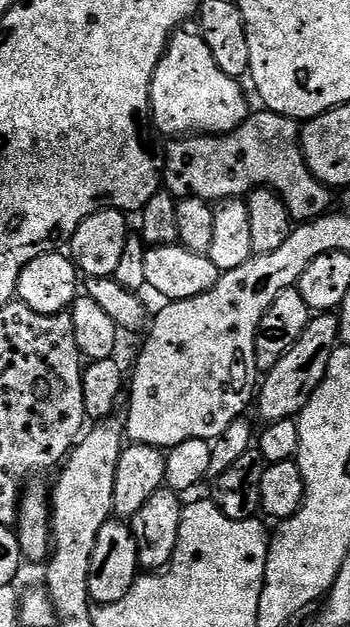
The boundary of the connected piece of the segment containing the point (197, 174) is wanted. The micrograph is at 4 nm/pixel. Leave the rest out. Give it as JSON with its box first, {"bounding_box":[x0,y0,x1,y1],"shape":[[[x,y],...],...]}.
{"bounding_box":[163,111,334,222],"shape":[[[268,111],[254,112],[232,133],[216,135],[186,135],[168,142],[169,150],[163,153],[163,185],[174,197],[202,197],[204,201],[216,203],[225,197],[245,197],[255,189],[268,187],[287,203],[294,222],[314,221],[330,212],[334,194],[307,167],[301,150],[301,131],[292,117],[284,117]]]}

